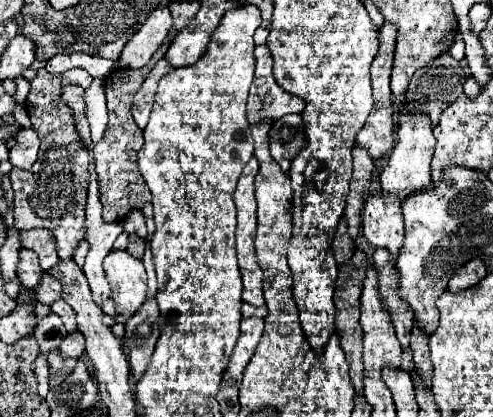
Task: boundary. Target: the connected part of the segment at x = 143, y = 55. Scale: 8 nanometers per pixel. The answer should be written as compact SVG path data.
M167 7L153 10L153 14L149 14L139 32L125 44L123 54L119 56L119 66L129 66L129 68L145 66L149 58L155 54L155 50L161 46L172 24L172 16Z

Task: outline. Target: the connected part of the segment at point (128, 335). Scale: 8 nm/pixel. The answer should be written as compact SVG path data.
M149 298L125 326L125 340L129 344L129 360L131 360L135 380L141 380L149 364L149 358L155 350L155 342L159 338L157 320L159 320L157 300Z

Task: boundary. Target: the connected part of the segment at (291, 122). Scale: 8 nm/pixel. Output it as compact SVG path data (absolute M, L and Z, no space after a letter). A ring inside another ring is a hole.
M287 114L273 122L269 132L271 156L283 172L291 168L291 160L305 148L305 128L301 114Z

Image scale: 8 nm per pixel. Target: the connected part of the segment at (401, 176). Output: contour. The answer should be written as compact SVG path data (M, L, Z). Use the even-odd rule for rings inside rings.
M407 106L399 108L399 130L397 130L397 144L387 160L387 166L381 172L381 186L385 192L397 194L401 200L405 200L411 192L423 190L431 182L431 158L435 148L435 138L431 132L431 120L425 118L423 112L411 114Z

